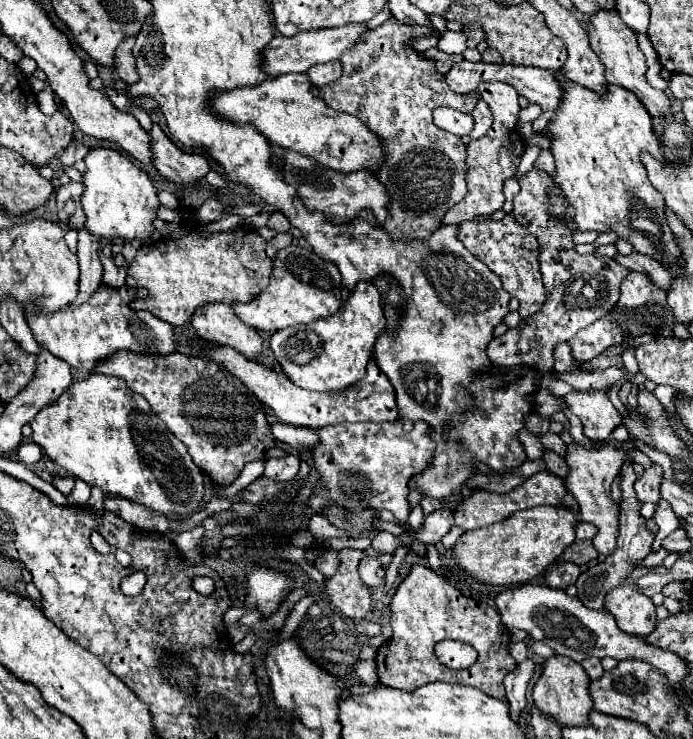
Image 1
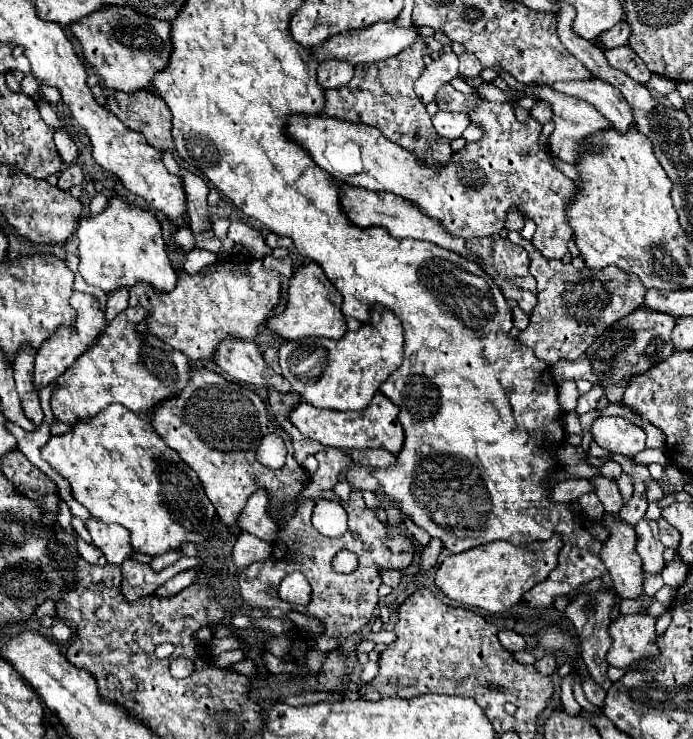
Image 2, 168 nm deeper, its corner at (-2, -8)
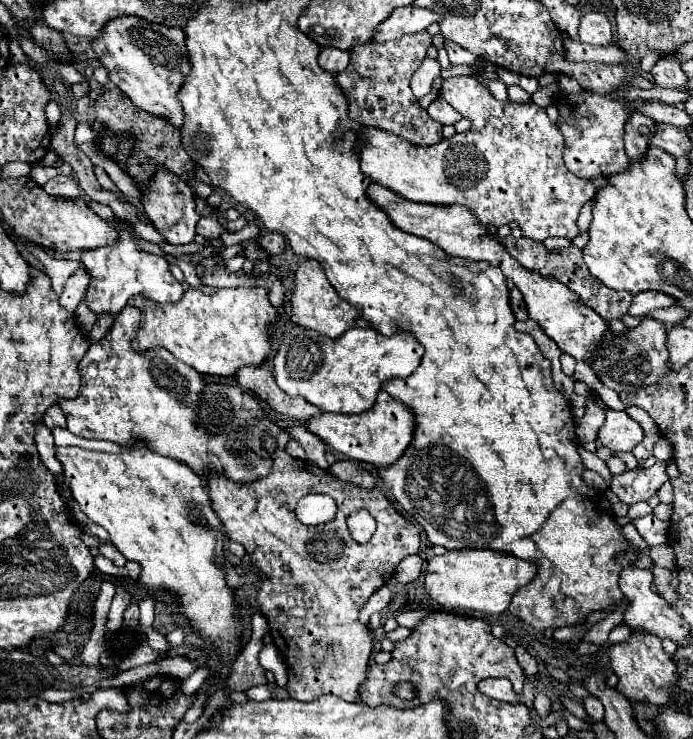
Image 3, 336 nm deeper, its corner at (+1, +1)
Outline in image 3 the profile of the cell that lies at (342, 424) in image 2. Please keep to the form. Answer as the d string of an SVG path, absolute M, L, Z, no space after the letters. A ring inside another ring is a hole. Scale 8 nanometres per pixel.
M380 390L376 404L370 410L366 410L362 414L328 414L328 412L322 412L320 416L310 418L306 422L306 428L310 432L314 432L316 436L320 436L336 452L340 452L348 458L370 462L374 466L388 466L396 458L400 458L400 454L410 444L412 430L414 430L414 416L404 404L396 402L388 392Z

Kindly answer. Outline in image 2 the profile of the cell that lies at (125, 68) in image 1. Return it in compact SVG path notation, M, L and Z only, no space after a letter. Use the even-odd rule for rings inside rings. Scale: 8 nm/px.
M115 91L107 97L105 109L133 131L139 131L143 137L151 137L151 147L173 151L171 111L157 95L147 91L139 91L135 95Z

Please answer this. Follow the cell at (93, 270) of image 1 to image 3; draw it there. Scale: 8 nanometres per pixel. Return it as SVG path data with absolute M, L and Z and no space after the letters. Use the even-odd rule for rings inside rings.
M78 270L74 276L68 278L68 282L66 282L66 286L64 286L62 294L60 294L60 304L62 304L66 310L70 310L70 312L76 310L78 302L84 298L88 280L90 280L90 276L88 276L86 270Z

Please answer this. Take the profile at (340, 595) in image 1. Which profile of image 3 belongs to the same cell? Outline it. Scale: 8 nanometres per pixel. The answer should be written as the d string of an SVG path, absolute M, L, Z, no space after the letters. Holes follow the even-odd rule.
M214 382L206 384L204 390L200 392L198 412L200 412L198 420L202 422L202 426L206 430L210 430L212 434L238 436L250 450L254 450L262 458L270 456L260 446L262 434L272 432L278 440L278 450L276 450L276 454L272 454L274 466L272 466L272 472L268 476L262 476L256 482L238 484L238 482L226 478L224 474L210 472L206 488L208 488L210 500L212 500L212 508L226 528L226 536L234 542L240 542L246 548L252 566L260 570L258 574L262 578L258 584L256 602L258 602L258 610L268 620L274 646L280 650L282 660L288 666L292 666L292 672L288 674L288 686L286 686L288 694L294 700L304 700L304 702L316 700L322 694L334 694L342 700L358 702L356 690L358 690L360 682L364 680L370 650L372 650L370 632L366 626L362 626L358 622L358 612L364 606L364 602L372 596L372 592L376 592L394 574L394 568L398 566L398 562L402 558L418 552L420 532L418 532L416 524L410 522L408 518L404 518L390 504L390 500L382 494L382 490L378 486L370 492L364 490L364 496L362 496L360 486L342 482L336 476L332 478L332 474L328 470L316 468L308 460L292 458L286 452L286 444L288 444L290 436L278 424L268 420L264 410L262 410L262 402L258 398L254 398L250 392L240 390L240 386L214 384ZM312 492L328 494L338 502L338 514L336 514L334 522L320 524L320 526L304 526L296 518L294 508L296 508L298 500L306 494L312 494ZM360 508L366 508L376 518L376 524L378 524L378 528L376 528L376 532L368 544L358 544L356 540L352 540L350 532L346 528L346 516L354 510L360 510Z

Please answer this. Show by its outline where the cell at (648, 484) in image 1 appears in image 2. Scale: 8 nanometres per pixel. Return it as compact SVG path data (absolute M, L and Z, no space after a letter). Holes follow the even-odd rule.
M641 519L635 525L635 533L637 533L637 553L643 559L643 571L661 573L665 567L665 559L663 559L665 545L659 541L657 523L649 519Z

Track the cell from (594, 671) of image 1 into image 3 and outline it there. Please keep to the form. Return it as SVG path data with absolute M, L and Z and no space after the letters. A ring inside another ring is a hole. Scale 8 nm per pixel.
M588 696L582 702L584 702L584 708L588 710L588 716L590 716L588 722L598 722L604 718L604 706L596 696Z

